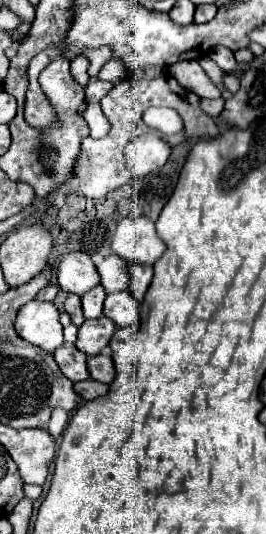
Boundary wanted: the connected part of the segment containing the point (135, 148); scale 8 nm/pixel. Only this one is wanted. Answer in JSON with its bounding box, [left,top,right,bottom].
[125,132,171,176]

